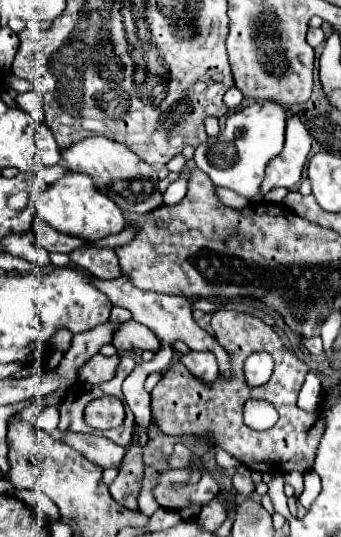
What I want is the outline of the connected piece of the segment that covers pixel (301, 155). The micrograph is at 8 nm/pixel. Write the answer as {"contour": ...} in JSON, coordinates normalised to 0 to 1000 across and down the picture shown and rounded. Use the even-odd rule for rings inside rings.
{"contour":[[[853,216],[842,223],[842,253],[836,276],[812,287],[777,313],[771,361],[806,346],[853,350],[883,335],[883,320],[912,279],[912,250],[877,216]]]}

